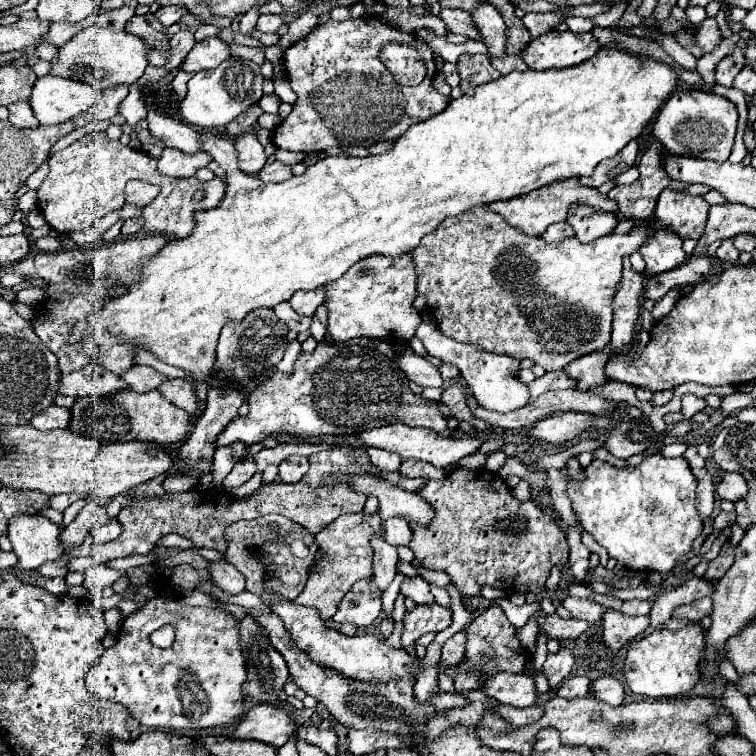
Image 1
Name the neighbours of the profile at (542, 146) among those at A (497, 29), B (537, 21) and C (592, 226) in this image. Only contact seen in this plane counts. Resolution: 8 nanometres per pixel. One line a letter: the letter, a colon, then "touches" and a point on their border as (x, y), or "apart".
A: apart
B: apart
C: apart

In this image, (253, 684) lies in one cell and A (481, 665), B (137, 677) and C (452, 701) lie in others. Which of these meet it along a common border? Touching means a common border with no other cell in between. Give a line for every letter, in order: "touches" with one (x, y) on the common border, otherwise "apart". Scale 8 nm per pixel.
A: apart
B: touches (243, 657)
C: touches (270, 641)

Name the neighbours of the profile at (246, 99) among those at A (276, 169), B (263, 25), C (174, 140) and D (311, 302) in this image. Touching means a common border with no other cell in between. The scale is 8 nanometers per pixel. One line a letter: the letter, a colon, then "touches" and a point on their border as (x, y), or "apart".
A: apart
B: apart
C: touches (189, 124)
D: apart

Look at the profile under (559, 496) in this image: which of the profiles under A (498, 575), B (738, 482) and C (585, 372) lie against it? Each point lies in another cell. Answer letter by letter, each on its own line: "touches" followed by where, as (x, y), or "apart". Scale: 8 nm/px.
A: touches (555, 515)
B: apart
C: apart

